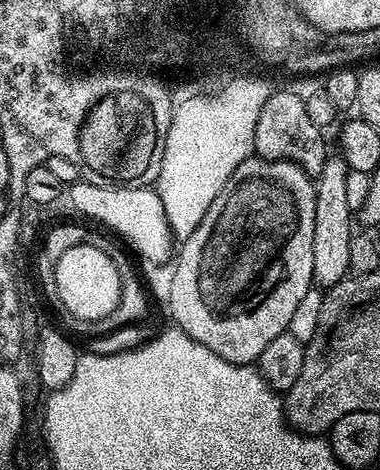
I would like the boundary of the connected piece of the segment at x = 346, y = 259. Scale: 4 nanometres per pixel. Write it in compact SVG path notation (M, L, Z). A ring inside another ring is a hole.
M329 156L321 168L321 172L314 179L315 211L313 212L313 272L314 285L319 288L335 286L342 278L348 277L351 266L351 222L353 226L353 212L349 208L345 180L347 179L347 161L342 156Z

